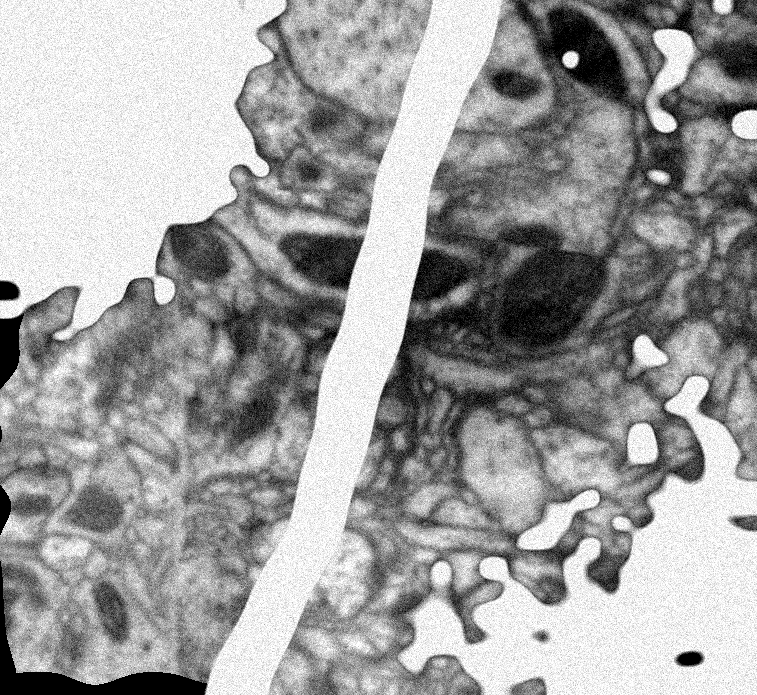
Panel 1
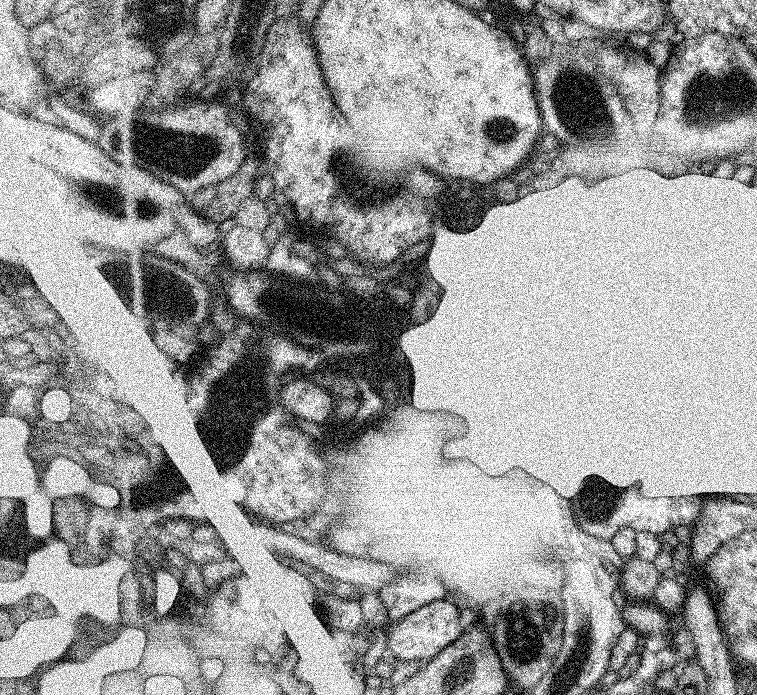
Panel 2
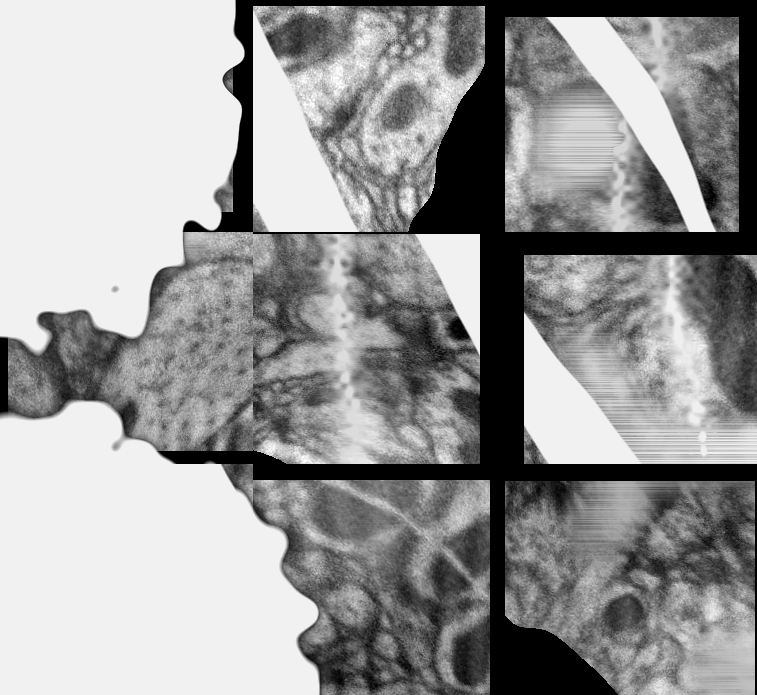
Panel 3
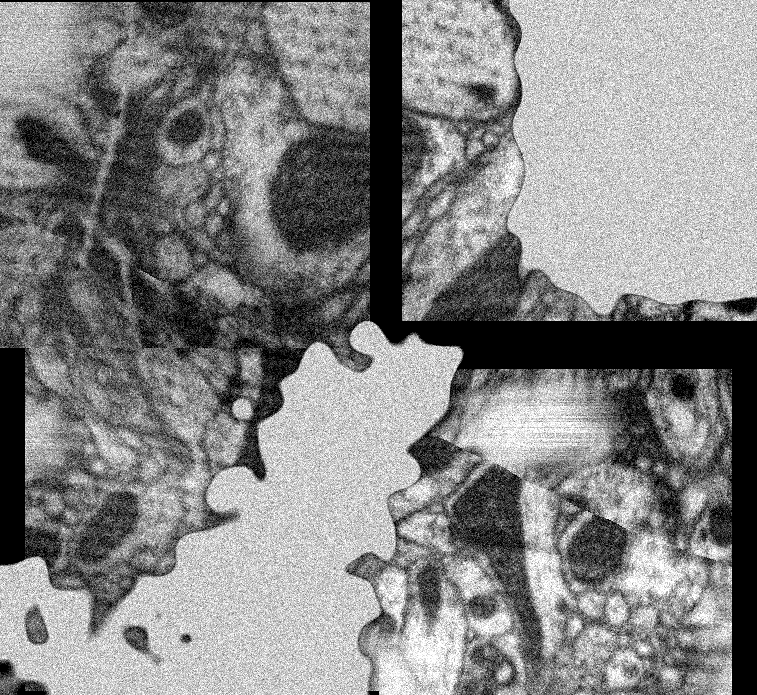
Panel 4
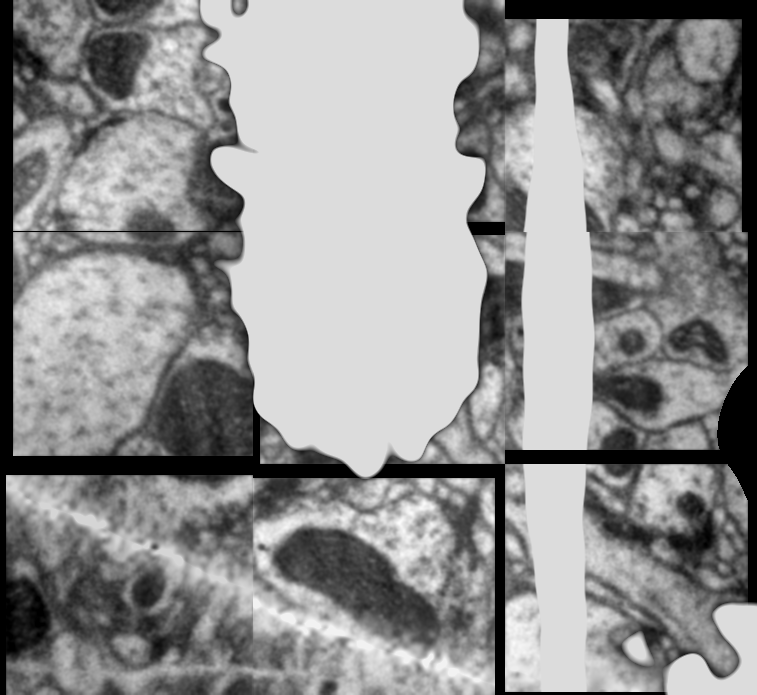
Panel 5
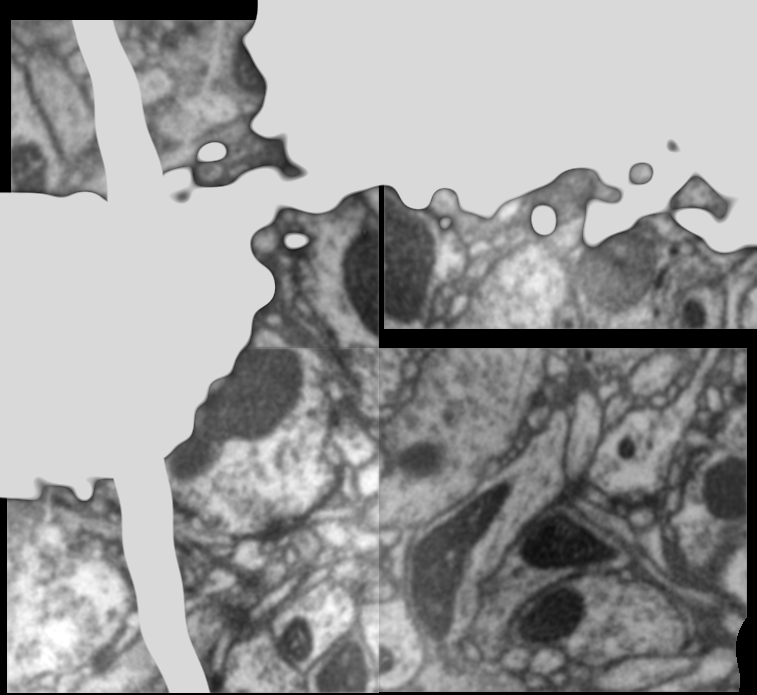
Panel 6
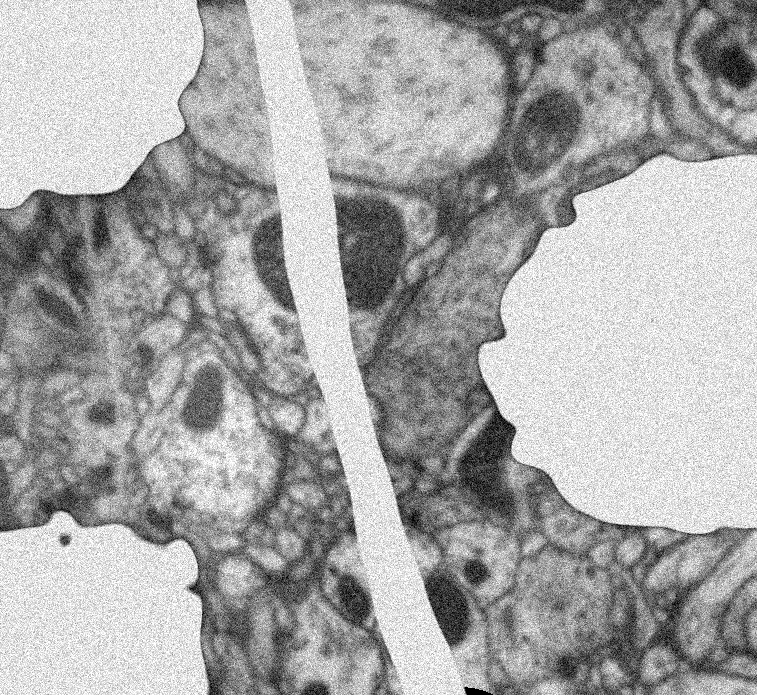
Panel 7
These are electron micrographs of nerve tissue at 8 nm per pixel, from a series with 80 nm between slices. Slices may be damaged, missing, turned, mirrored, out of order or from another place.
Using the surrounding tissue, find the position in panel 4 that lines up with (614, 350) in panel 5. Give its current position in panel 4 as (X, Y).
(463, 589)

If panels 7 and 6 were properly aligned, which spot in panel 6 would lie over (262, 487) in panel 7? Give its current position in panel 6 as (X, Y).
(283, 508)

